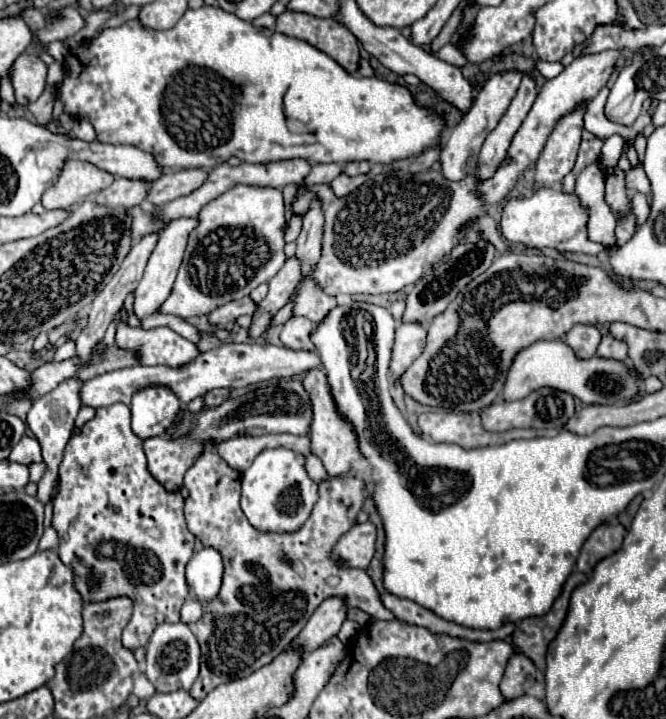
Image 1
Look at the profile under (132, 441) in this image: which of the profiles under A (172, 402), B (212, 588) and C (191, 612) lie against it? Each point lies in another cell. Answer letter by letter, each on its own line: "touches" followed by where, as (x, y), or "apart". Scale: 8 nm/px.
A: touches (131, 427)
B: touches (185, 575)
C: touches (182, 606)

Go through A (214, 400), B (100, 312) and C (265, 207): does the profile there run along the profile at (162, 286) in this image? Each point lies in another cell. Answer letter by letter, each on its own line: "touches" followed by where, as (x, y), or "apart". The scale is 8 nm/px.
A: apart
B: touches (147, 261)
C: touches (180, 264)

